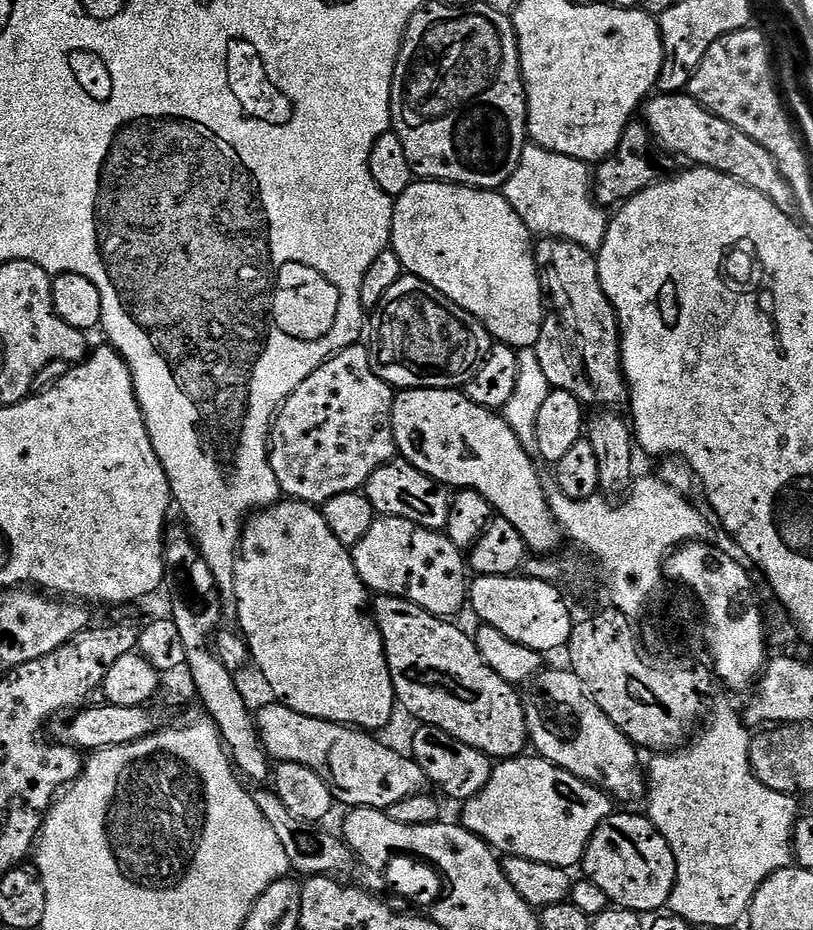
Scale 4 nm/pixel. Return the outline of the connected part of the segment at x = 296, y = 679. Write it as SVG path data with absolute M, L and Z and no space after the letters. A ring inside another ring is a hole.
M284 498L273 504L271 508L255 513L245 523L244 532L240 535L240 550L236 561L235 596L236 616L240 619L238 628L248 642L251 663L260 667L260 672L264 675L269 690L276 695L273 697L277 701L290 706L290 710L298 710L298 714L306 714L310 718L318 718L335 724L346 724L361 730L377 730L376 728L384 728L391 722L392 707L395 709L398 701L386 662L382 634L378 630L371 611L366 607L370 600L369 589L364 587L362 578L354 566L351 551L345 548L342 542L338 542L338 538L334 538L330 526L326 526L326 518L319 507L303 504L300 500Z

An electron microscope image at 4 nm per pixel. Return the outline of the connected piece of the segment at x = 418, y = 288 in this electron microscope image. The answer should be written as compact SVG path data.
M401 275L390 290L382 298L378 309L380 317L376 320L376 337L373 338L371 347L374 349L372 369L382 377L385 382L392 385L393 389L405 388L454 388L463 389L478 374L488 349L494 341L488 335L484 325L479 324L474 317L462 306L458 306L446 294L434 290L422 278Z

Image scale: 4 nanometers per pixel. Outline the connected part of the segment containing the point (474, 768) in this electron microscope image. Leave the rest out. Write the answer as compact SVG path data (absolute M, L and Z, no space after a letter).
M420 724L417 729L412 736L410 755L418 762L418 766L422 766L425 781L431 787L433 784L434 787L441 788L450 799L463 802L474 798L474 794L478 794L482 786L490 782L494 767L491 756L474 750L474 746L466 746L466 742L458 742L458 738L446 734L446 730L438 726Z

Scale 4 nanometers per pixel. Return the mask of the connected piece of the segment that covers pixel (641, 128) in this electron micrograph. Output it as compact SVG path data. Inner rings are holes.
M643 122L629 124L618 147L606 159L595 165L592 194L596 197L596 203L605 210L615 209L634 194L665 179L673 171L672 164L668 159L670 159L669 153L656 143L647 124Z

